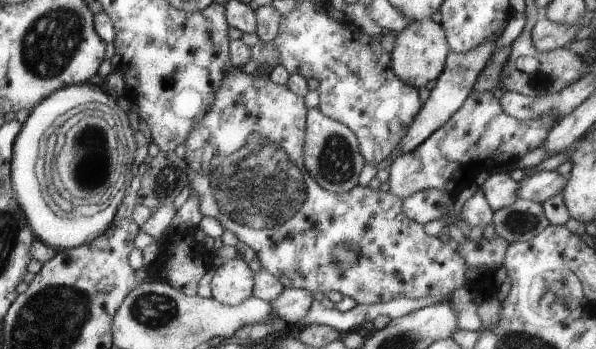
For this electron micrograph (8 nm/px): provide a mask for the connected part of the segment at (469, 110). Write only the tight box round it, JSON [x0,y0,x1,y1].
[388,90,559,199]

